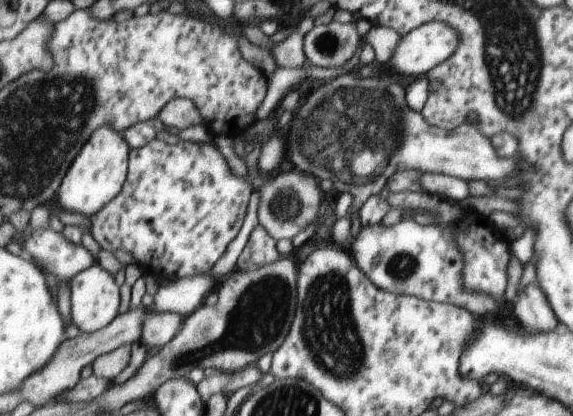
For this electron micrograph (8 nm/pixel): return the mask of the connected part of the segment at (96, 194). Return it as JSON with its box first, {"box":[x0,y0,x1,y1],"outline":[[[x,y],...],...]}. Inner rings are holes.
{"box":[57,125,131,218],"outline":[[[104,125],[96,129],[87,145],[82,147],[57,194],[57,202],[67,211],[81,213],[89,218],[100,213],[123,191],[128,179],[131,147],[120,131]]]}

